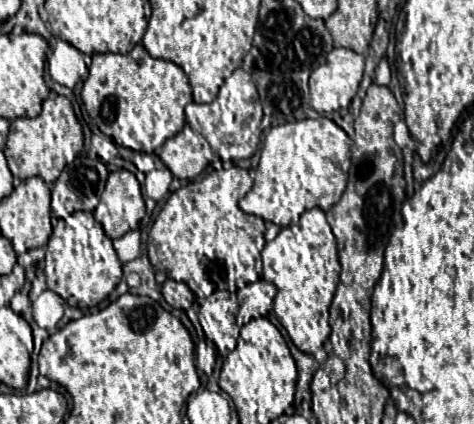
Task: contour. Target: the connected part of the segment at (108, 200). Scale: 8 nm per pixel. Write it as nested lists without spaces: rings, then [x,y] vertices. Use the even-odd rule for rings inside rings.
[[[118,169],[108,175],[106,189],[100,195],[100,205],[94,209],[94,219],[104,227],[110,239],[118,239],[130,229],[138,229],[144,217],[144,199],[134,173]]]

